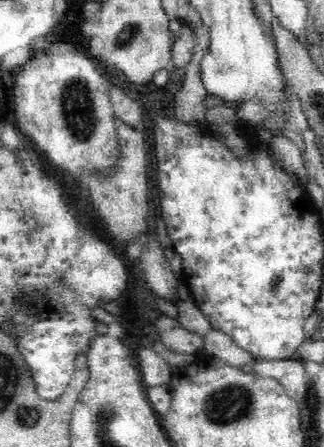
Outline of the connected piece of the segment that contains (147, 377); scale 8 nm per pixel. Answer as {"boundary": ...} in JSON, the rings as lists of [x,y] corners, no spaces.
{"boundary":[[[140,349],[138,353],[138,363],[140,363],[140,375],[142,383],[146,387],[158,387],[158,385],[168,385],[172,381],[174,369],[168,365],[168,361],[154,349]]]}

